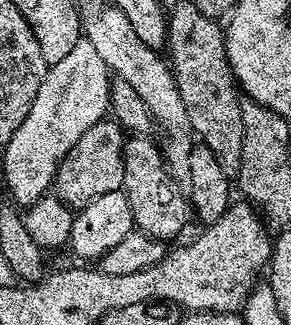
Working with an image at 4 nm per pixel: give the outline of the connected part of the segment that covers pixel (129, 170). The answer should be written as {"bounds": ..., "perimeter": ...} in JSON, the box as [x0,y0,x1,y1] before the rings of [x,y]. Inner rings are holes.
{"bounds":[123,136,190,243],"perimeter":[[[132,136],[124,144],[124,184],[123,191],[130,204],[135,229],[141,230],[159,242],[167,243],[168,238],[176,238],[184,230],[190,218],[190,202],[181,183],[172,176],[164,161],[161,149],[148,136]]]}

